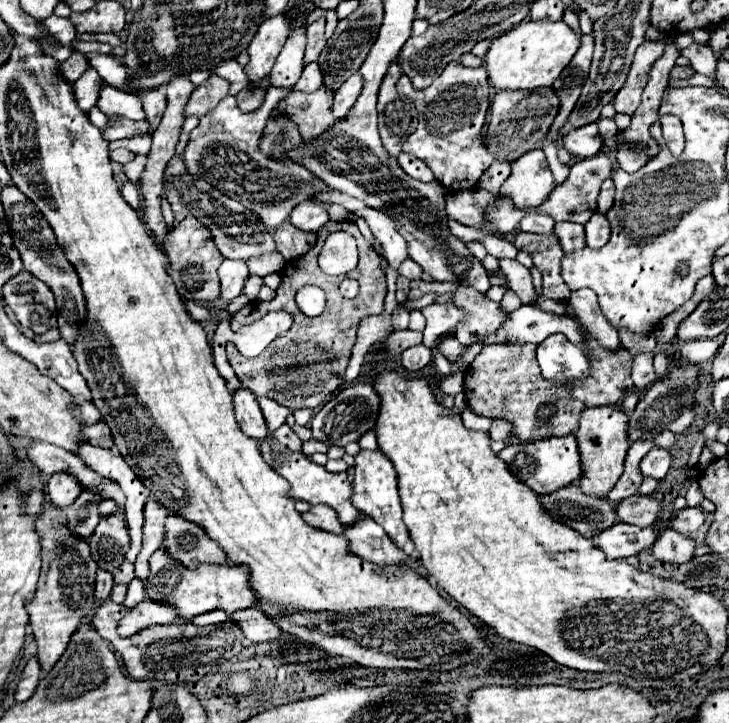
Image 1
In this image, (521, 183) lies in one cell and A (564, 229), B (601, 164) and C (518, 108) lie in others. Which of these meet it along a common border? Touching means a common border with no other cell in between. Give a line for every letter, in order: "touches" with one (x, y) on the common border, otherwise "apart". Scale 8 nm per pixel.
A: apart
B: touches (548, 196)
C: touches (526, 152)

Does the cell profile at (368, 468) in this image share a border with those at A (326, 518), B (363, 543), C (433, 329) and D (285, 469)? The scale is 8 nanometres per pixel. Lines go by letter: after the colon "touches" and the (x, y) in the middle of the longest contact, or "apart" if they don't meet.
A: apart
B: touches (385, 534)
C: apart
D: touches (351, 501)

